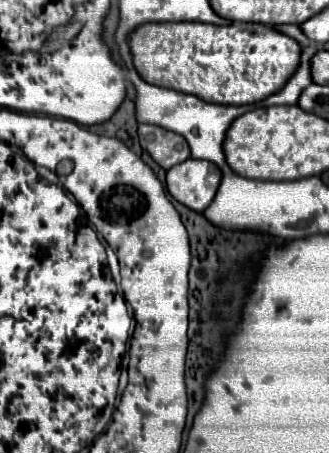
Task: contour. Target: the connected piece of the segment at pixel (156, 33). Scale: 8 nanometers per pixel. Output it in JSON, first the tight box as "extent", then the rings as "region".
{"extent":[129,23,299,105],"region":[[[145,23],[129,33],[133,65],[143,81],[221,105],[247,105],[277,93],[299,65],[299,45],[269,25]]]}

